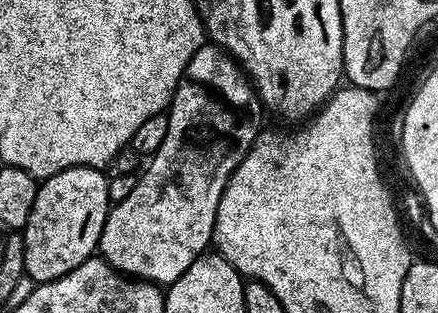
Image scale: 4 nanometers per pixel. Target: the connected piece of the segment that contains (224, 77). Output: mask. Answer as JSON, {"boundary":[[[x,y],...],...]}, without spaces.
{"boundary":[[[203,45],[195,53],[195,57],[191,57],[191,61],[187,65],[187,69],[175,89],[173,101],[167,108],[167,114],[169,124],[167,125],[167,137],[163,140],[163,145],[159,145],[159,149],[148,160],[149,168],[146,169],[145,167],[144,170],[140,172],[135,189],[131,189],[130,195],[123,197],[123,201],[119,201],[110,206],[109,216],[103,225],[103,233],[101,234],[99,244],[100,258],[106,259],[116,271],[120,271],[122,275],[127,275],[134,279],[143,279],[147,283],[156,283],[158,285],[174,283],[176,279],[194,263],[202,252],[210,246],[213,238],[215,217],[219,209],[219,201],[223,197],[223,189],[227,185],[231,173],[241,164],[243,157],[252,149],[253,142],[257,140],[259,134],[259,128],[257,128],[257,126],[261,123],[263,108],[256,91],[253,90],[253,84],[250,83],[248,75],[241,70],[240,63],[238,63],[233,56],[226,55],[225,52],[216,45]]]}

